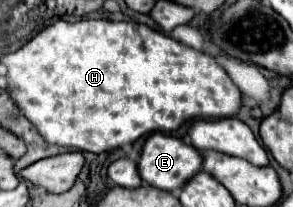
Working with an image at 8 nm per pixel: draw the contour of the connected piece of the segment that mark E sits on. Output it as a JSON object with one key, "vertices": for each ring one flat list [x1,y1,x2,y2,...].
{"vertices":[[154,132,146,138,146,142,142,146,138,172,146,184,156,186,160,190,174,190,174,188,180,188,182,182,186,182,186,178,190,178,190,174,196,174,200,170,200,166,202,166,202,156,194,146,186,146,180,138,174,138,170,134]]}

